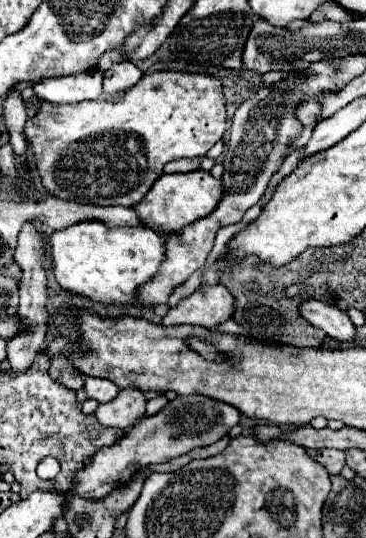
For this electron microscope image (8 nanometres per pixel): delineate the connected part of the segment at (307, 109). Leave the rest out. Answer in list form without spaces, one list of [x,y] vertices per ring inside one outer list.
[[[308,99],[296,107],[296,119],[306,127],[314,127],[318,115],[320,115],[320,111],[318,111],[316,99]]]

